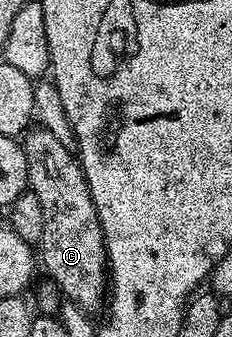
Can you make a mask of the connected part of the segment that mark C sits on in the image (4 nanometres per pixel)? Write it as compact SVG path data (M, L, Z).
M42 125L32 128L24 136L23 146L29 170L29 187L43 201L43 233L39 244L39 263L50 280L56 283L58 291L66 300L75 302L88 313L103 307L107 299L107 260L105 258L105 238L99 225L95 205L91 201L91 189L85 180L79 159L74 152L63 147L62 142Z

